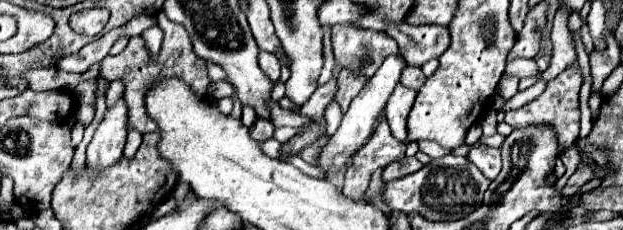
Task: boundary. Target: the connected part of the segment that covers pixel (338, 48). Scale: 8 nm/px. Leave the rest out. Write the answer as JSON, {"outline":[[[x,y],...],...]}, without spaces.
{"outline":[[[345,24],[331,28],[331,44],[335,62],[365,78],[375,74],[385,56],[397,52],[397,42],[391,36],[363,28],[345,28]]]}

